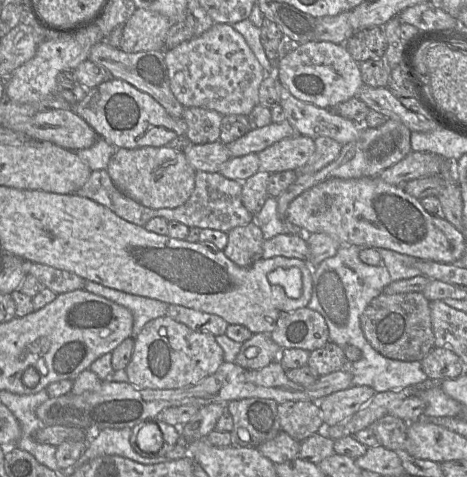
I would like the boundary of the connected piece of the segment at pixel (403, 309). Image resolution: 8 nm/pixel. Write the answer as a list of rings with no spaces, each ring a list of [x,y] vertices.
[[[421,292],[380,293],[360,316],[366,340],[381,355],[400,361],[421,361],[435,347],[432,319],[427,300]]]

